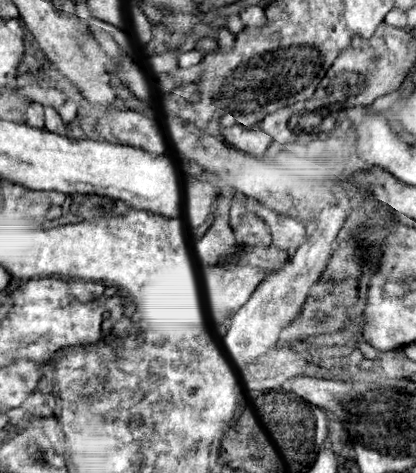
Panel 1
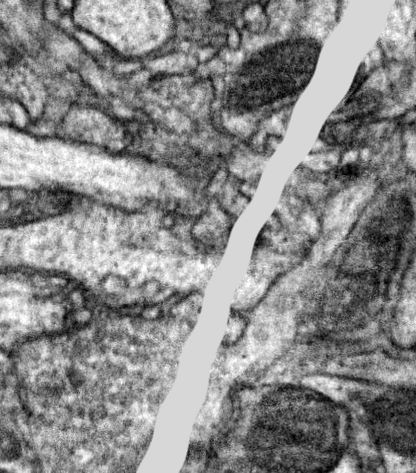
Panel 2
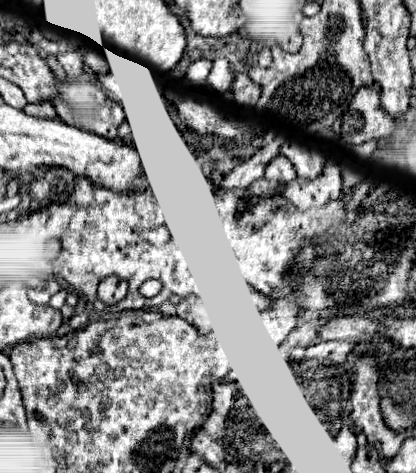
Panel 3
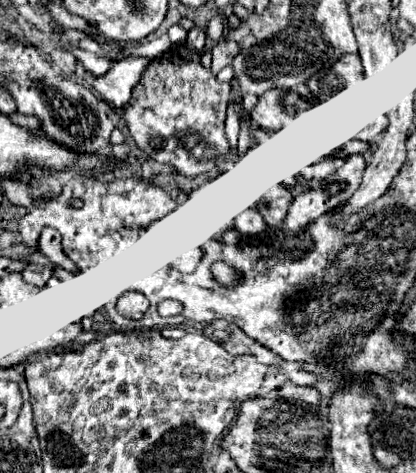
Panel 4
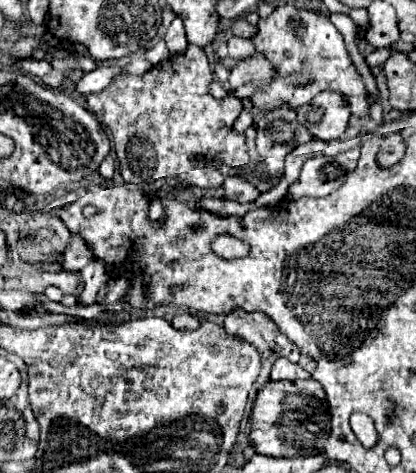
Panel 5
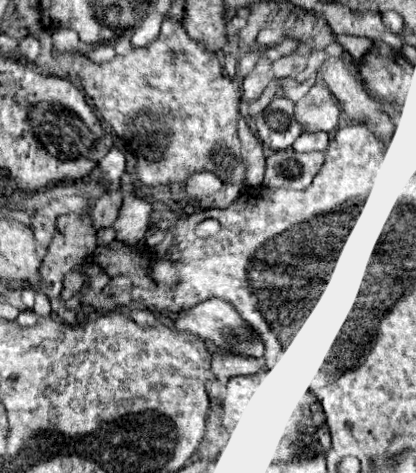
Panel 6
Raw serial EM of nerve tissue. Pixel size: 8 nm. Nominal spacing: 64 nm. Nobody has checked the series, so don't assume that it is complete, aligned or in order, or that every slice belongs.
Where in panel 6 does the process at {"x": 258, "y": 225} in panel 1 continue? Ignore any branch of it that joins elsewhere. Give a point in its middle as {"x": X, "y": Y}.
{"x": 199, "y": 185}

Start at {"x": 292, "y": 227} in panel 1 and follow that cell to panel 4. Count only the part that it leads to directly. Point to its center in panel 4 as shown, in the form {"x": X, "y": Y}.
{"x": 178, "y": 113}

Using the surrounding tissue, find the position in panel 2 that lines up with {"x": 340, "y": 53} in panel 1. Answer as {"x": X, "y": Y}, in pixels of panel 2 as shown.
{"x": 373, "y": 66}

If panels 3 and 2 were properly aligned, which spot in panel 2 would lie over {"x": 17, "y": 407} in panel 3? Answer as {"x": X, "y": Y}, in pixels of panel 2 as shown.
{"x": 15, "y": 409}

